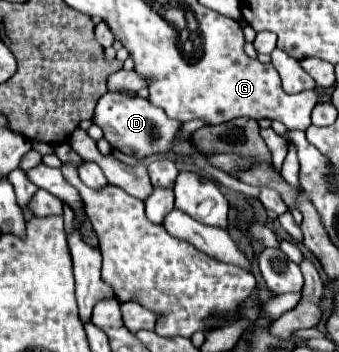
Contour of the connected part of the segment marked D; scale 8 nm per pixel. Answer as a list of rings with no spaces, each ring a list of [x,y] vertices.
[[[106,93],[100,97],[96,105],[96,115],[94,123],[104,131],[104,139],[118,151],[126,155],[136,155],[136,157],[148,157],[160,151],[182,151],[182,153],[192,153],[194,149],[188,145],[188,141],[172,145],[172,139],[180,127],[178,121],[172,121],[166,117],[166,113],[154,105],[148,103],[148,99],[142,99],[138,95],[126,95],[126,93]]]

